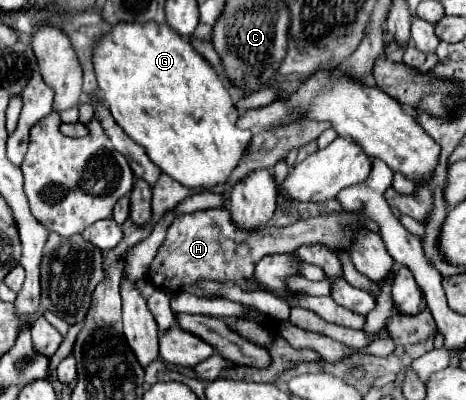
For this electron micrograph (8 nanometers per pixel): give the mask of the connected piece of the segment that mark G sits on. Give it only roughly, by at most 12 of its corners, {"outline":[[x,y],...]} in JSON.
{"outline":[[166,23],[92,47],[124,133],[186,187],[224,183],[252,133]]}

